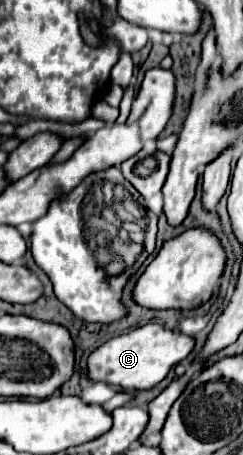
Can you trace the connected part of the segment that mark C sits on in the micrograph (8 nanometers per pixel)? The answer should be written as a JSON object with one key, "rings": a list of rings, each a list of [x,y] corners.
{"rings":[[[145,324],[93,350],[87,358],[87,378],[95,382],[105,382],[109,386],[119,386],[125,392],[151,390],[167,376],[169,368],[177,366],[183,358],[189,356],[193,344],[195,340],[187,334],[179,334],[161,324]]]}

